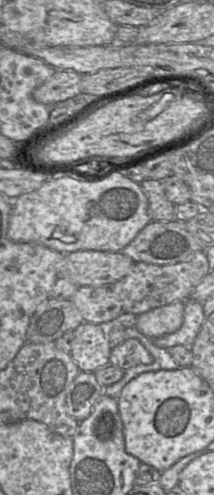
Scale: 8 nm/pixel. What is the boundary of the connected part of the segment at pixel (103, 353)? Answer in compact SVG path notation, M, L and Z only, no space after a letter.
M83 322L74 329L70 355L80 371L95 372L110 364L108 326Z

